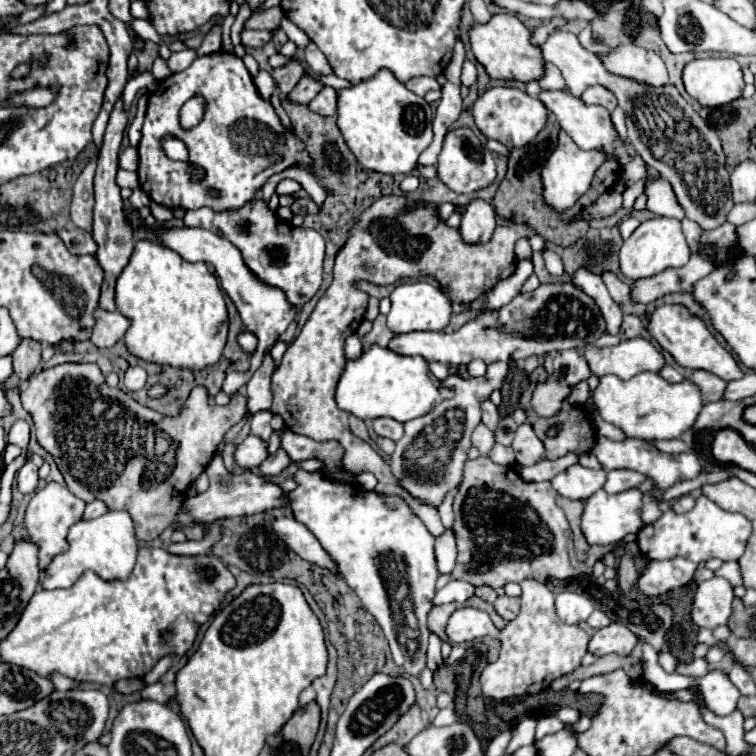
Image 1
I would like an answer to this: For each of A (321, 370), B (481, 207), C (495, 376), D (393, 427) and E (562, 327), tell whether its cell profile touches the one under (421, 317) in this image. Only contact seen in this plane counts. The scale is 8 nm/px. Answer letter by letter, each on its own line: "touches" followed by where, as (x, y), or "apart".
A: touches (410, 280)
B: apart
C: apart
D: apart
E: touches (420, 330)

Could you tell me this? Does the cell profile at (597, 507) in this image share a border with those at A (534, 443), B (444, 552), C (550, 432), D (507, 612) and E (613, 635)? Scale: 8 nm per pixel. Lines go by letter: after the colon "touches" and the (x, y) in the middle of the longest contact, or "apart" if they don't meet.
A: apart
B: apart
C: apart
D: apart
E: apart

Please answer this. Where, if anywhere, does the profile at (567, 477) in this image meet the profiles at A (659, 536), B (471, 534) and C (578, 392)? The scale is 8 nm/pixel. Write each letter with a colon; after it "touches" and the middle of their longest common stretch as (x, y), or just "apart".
A: apart
B: touches (553, 487)
C: apart

